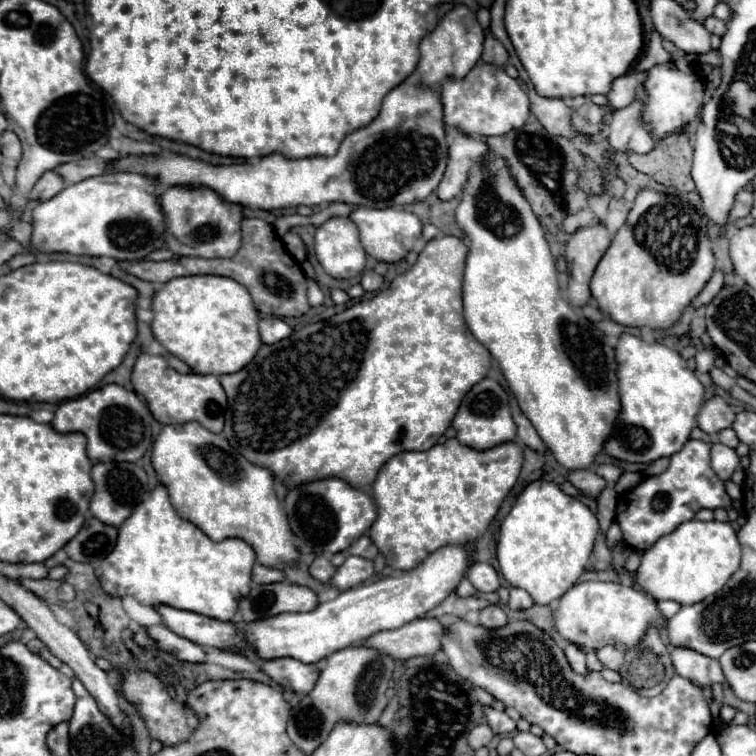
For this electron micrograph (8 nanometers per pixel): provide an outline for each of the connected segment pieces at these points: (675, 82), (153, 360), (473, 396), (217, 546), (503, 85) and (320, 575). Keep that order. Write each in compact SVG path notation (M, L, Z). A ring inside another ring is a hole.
M671 63L665 65L655 65L649 71L649 77L645 81L647 85L647 117L643 117L643 123L647 125L649 133L659 139L665 137L667 133L673 133L679 127L685 127L687 123L691 123L701 105L703 105L703 81L697 73L683 73L677 71Z
M141 353L133 367L131 383L135 387L135 393L137 395L141 393L145 397L147 407L151 409L155 421L159 421L161 425L199 421L211 433L223 431L227 397L215 375L197 375L197 373L181 375L175 369L171 369L163 357Z
M485 377L483 381L473 385L471 391L463 397L461 407L453 419L453 427L457 431L459 443L477 451L493 449L497 445L515 441L515 435L517 435L517 427L513 423L511 409L509 409L509 397L505 389L491 377Z
M157 485L151 495L139 503L139 509L119 527L119 539L115 549L101 561L101 565L95 569L103 589L113 595L133 595L143 605L169 605L175 609L193 611L205 617L213 617L219 621L233 621L239 601L247 597L251 591L251 567L255 563L255 551L241 539L225 539L221 543L211 541L201 529L191 525L189 521L183 521L167 495L167 489L163 485Z
M479 61L463 79L449 77L443 87L443 107L445 123L453 131L461 131L469 137L489 137L503 135L511 129L525 125L529 117L529 97L523 87L511 79L501 67Z
M319 555L319 557L309 565L309 573L311 573L311 577L313 577L315 581L327 583L327 581L333 577L335 567L329 563L329 559L327 559L325 555Z

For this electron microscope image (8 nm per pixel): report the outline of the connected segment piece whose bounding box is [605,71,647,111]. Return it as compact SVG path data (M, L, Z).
M647 71L641 73L625 73L623 77L617 77L611 83L611 91L605 95L607 97L607 107L609 109L623 109L635 99L635 89L639 81L645 81Z

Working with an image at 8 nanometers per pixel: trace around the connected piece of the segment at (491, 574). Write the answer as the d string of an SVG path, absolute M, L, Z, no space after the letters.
M479 561L473 563L469 573L467 573L467 579L473 583L473 587L477 591L483 591L483 593L497 591L501 587L499 575L497 575L497 571L489 563L479 563Z

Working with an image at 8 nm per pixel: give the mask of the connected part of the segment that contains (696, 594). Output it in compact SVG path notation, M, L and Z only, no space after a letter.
M685 521L673 533L663 535L645 551L637 569L637 583L655 599L671 599L681 605L699 603L717 593L739 569L741 547L731 523L721 521Z

